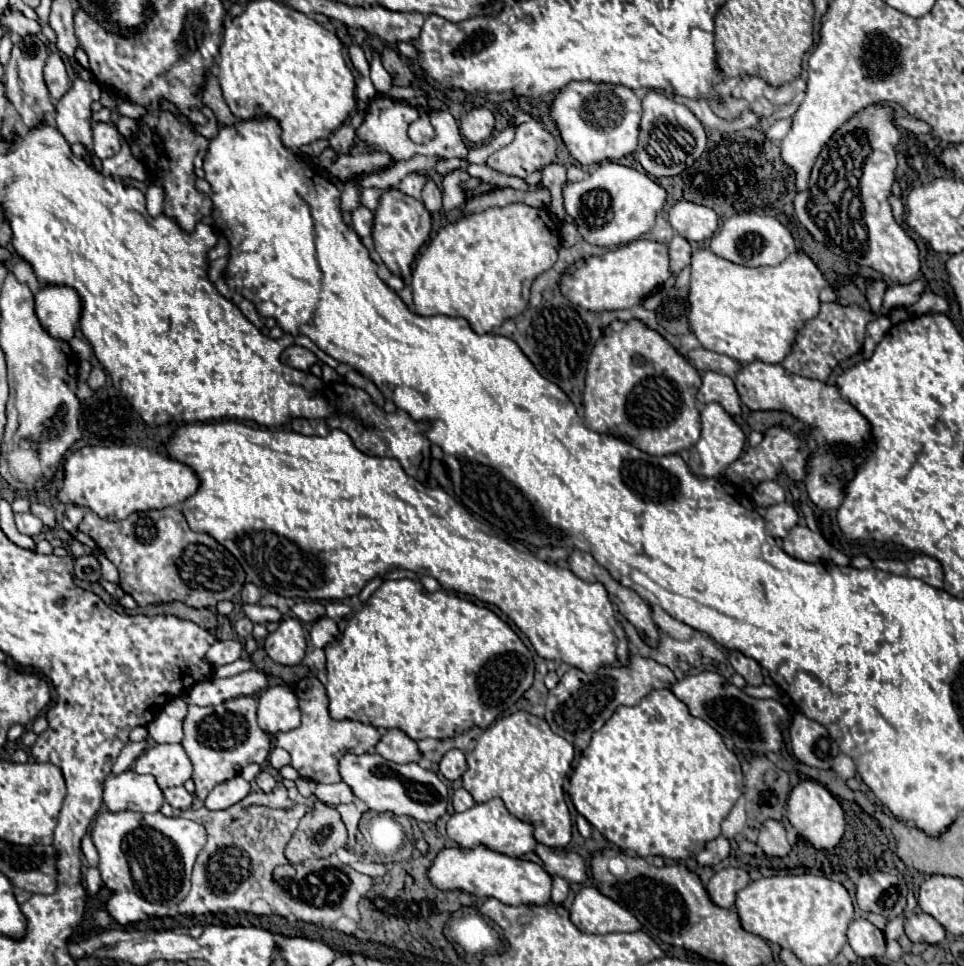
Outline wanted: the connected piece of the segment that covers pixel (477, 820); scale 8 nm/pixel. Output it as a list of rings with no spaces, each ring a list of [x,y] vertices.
[[[491,798],[483,804],[475,804],[467,812],[455,812],[447,822],[447,836],[453,842],[457,842],[461,848],[471,850],[481,844],[485,848],[491,848],[499,854],[513,856],[513,858],[519,858],[527,852],[533,852],[535,844],[537,844],[533,838],[533,826],[515,818],[513,814],[509,814],[507,808],[503,806],[503,800],[499,800],[499,798]]]

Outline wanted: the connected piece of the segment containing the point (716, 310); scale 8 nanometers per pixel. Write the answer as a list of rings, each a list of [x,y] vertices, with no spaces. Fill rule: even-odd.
[[[701,248],[691,256],[689,328],[703,348],[727,354],[739,364],[757,358],[777,364],[791,350],[797,328],[819,312],[819,290],[825,286],[825,276],[803,252],[777,266],[747,268]]]

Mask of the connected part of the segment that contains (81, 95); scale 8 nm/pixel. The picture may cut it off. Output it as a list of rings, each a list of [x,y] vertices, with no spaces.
[[[75,80],[69,92],[55,104],[57,130],[67,142],[83,142],[89,152],[93,148],[91,134],[91,94],[89,84]]]

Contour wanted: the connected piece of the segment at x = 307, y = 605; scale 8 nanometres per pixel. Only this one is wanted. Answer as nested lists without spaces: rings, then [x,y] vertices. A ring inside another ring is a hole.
[[[318,601],[299,602],[291,608],[291,612],[301,620],[301,622],[315,622],[325,614],[325,608]]]

